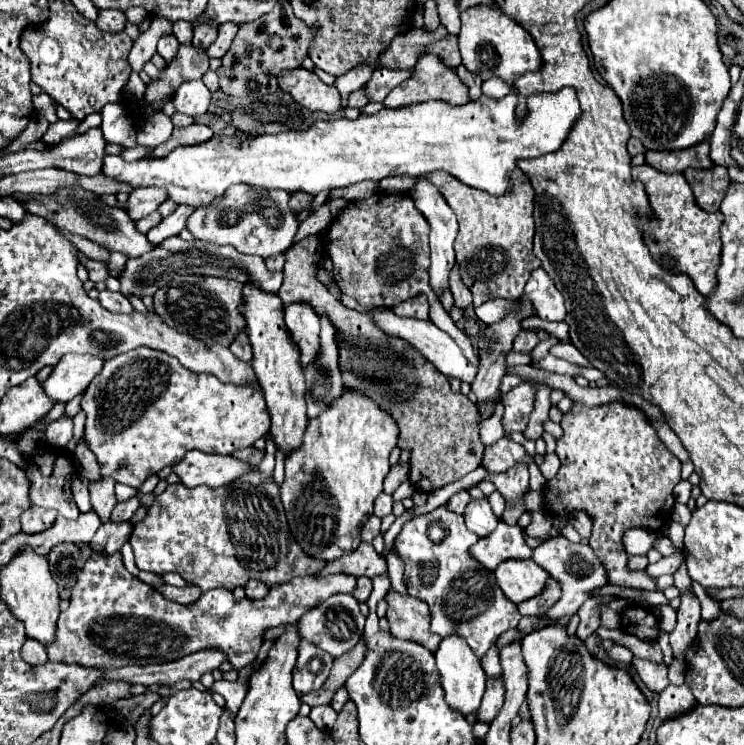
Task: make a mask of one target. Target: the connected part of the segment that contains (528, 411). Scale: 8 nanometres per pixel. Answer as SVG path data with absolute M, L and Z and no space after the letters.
M520 383L512 391L502 395L504 403L504 417L502 425L506 433L522 433L528 425L528 417L532 415L532 403L536 395L536 385L534 383Z

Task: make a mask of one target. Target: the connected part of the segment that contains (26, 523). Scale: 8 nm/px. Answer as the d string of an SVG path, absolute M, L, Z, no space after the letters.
M30 507L22 515L22 531L24 533L40 533L46 531L54 525L58 513L52 509L42 509L42 507Z

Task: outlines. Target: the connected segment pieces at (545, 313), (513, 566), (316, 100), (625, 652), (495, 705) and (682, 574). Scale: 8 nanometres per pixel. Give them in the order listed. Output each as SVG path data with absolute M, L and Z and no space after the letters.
M542 267L532 271L532 275L526 283L524 297L532 303L532 307L536 309L536 315L540 319L546 319L546 321L564 321L566 319L564 297Z
M532 559L502 561L494 573L500 589L514 603L522 603L538 595L548 579L548 571L536 565Z
M298 67L280 77L280 89L288 91L300 105L310 111L338 113L342 111L342 97L334 85L326 85L314 71Z
M614 645L610 651L608 651L608 655L612 657L612 659L616 659L616 661L622 661L622 663L630 663L632 661L632 651L628 649L628 647L624 647L624 645Z
M502 677L488 679L486 681L486 693L482 697L482 705L478 709L478 723L492 723L496 719L496 713L500 713L504 705L504 685Z
M682 563L678 569L676 569L676 573L674 573L674 583L676 583L676 587L678 587L680 591L692 589L692 587L690 587L692 579L688 577L688 569L686 569L686 565L684 565L684 563Z

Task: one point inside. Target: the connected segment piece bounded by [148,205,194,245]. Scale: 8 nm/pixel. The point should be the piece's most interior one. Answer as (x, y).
(172, 225)

